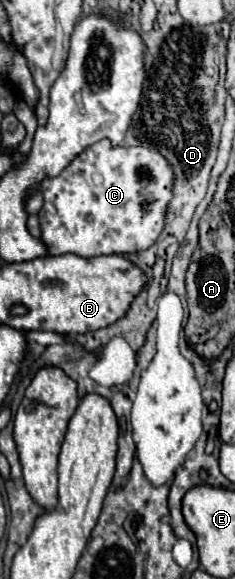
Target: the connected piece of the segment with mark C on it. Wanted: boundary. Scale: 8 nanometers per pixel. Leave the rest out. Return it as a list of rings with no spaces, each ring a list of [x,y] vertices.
[[[107,139],[95,143],[95,147],[89,147],[87,151],[83,151],[83,155],[79,155],[79,159],[75,159],[75,163],[71,163],[71,167],[63,169],[59,177],[55,179],[45,179],[41,183],[41,193],[45,199],[45,205],[39,213],[39,223],[41,223],[41,241],[47,245],[49,255],[61,255],[61,253],[75,253],[75,255],[83,255],[83,257],[93,257],[93,255],[123,255],[123,253],[135,253],[135,251],[143,251],[149,249],[155,239],[159,237],[159,233],[163,231],[163,211],[167,209],[167,203],[171,201],[171,167],[167,167],[167,161],[163,159],[163,155],[155,149],[149,147],[111,147],[107,143]]]

